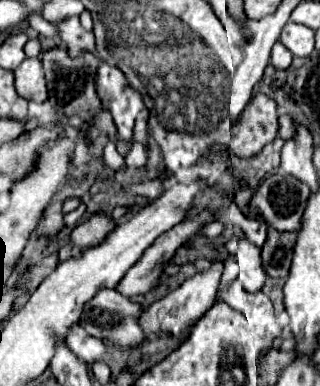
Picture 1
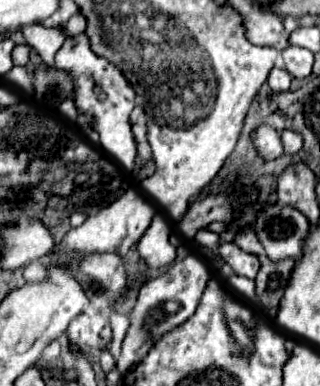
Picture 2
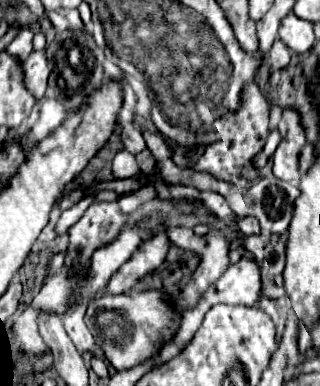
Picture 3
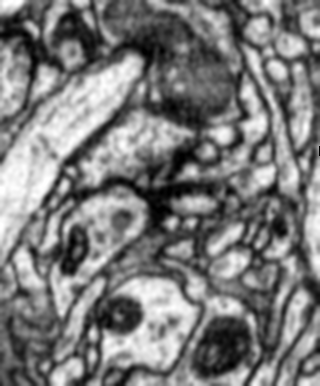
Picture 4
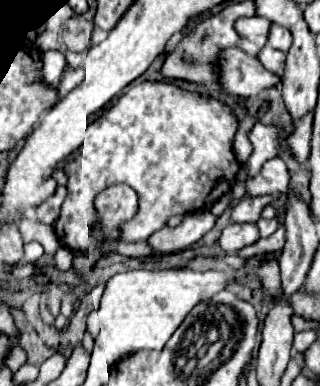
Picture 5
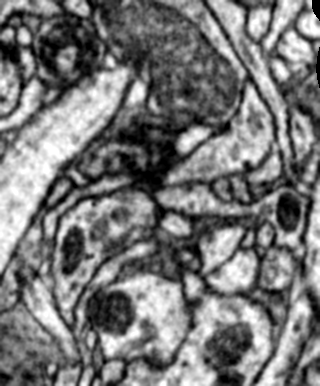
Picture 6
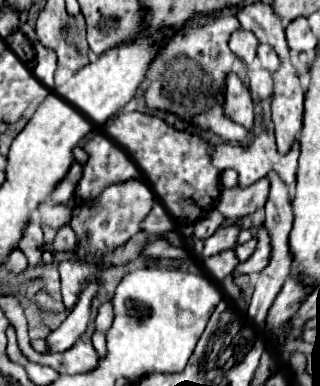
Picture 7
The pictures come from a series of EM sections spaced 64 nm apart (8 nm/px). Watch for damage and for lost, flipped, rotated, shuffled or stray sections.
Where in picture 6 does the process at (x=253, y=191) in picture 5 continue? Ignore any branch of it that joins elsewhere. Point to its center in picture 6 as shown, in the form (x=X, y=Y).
(x=271, y=171)

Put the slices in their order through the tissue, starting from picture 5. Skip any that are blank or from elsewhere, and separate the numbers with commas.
5, 7, 4, 6, 3, 1, 2

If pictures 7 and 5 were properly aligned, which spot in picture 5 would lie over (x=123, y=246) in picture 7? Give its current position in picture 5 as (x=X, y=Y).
(x=117, y=246)

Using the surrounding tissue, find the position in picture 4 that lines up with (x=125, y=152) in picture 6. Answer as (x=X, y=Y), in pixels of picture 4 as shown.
(x=125, y=149)

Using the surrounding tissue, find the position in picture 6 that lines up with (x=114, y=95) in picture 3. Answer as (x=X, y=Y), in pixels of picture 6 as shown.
(x=110, y=89)

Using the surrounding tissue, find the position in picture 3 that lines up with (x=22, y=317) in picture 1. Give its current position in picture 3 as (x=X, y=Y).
(x=26, y=313)

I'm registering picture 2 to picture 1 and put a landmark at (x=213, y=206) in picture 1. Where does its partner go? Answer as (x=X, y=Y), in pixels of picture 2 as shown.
(x=201, y=207)

